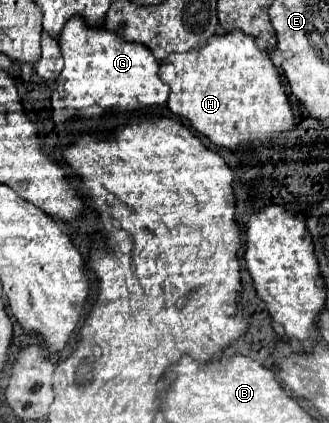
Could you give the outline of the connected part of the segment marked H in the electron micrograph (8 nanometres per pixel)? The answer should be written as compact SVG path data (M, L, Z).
M240 29L230 33L214 33L204 47L190 49L186 53L170 53L160 61L158 75L170 85L168 107L174 115L188 119L190 125L206 135L214 145L236 149L248 141L268 141L276 133L286 133L292 129L292 109L288 95L282 87L278 69L274 67L270 55L258 47L258 39L246 35Z

